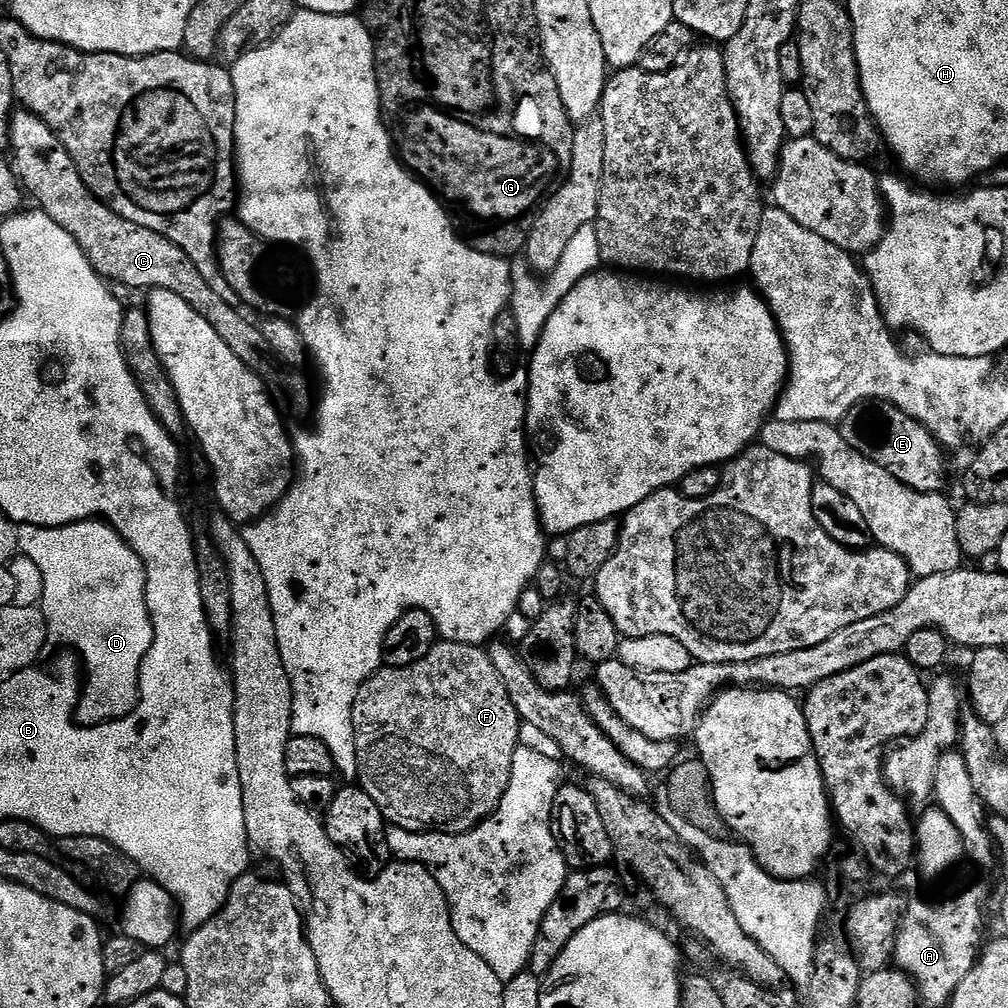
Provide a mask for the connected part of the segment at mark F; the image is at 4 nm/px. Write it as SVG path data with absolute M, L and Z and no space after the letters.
M438 642L418 662L401 668L381 667L380 671L368 679L360 689L357 690L351 701L352 717L354 718L354 750L358 754L358 766L360 774L358 777L359 787L364 789L370 798L384 811L385 821L389 825L397 824L408 832L428 832L424 834L435 834L437 832L451 832L463 834L477 828L484 820L495 812L496 807L502 802L502 794L510 786L510 774L514 766L514 754L521 747L520 727L522 721L518 710L514 710L514 702L510 702L510 694L506 694L506 686L494 670L494 662L490 662L487 651L475 644L449 644Z

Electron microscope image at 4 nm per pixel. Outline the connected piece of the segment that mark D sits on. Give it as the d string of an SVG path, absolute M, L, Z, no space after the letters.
M100 518L79 520L77 524L67 524L66 526L58 526L57 528L39 528L33 524L22 524L19 525L17 534L20 539L19 551L23 555L28 556L38 566L39 570L42 570L42 577L45 582L42 609L45 621L48 623L48 639L52 644L61 644L64 647L61 649L71 650L75 653L82 665L84 677L82 680L80 700L76 703L76 714L74 717L76 723L86 728L93 728L99 724L109 724L115 720L129 719L135 713L136 705L140 702L140 671L142 670L142 662L154 642L154 626L152 625L150 610L146 602L146 570L138 558L135 547L127 544L113 530L111 524Z

